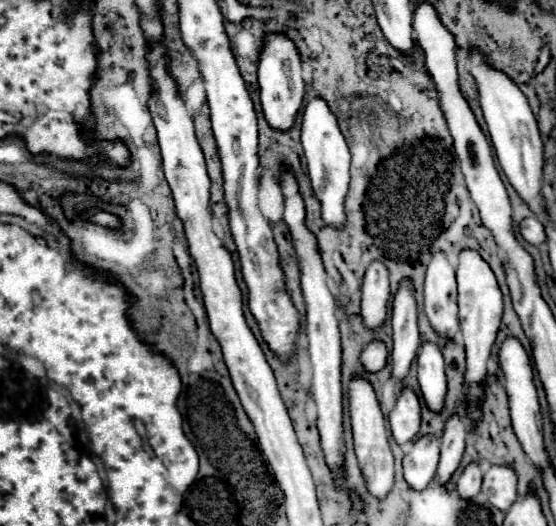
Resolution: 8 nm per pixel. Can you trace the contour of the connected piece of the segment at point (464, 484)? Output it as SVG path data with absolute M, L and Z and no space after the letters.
M467 465L465 471L461 473L457 485L459 485L459 487L457 487L459 497L465 499L465 501L471 501L471 499L479 493L479 485L481 485L479 465Z

